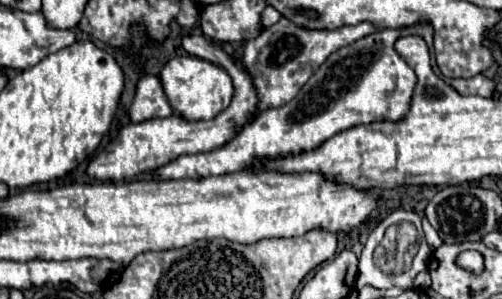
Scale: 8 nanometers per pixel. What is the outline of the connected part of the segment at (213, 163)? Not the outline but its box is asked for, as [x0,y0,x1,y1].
[155,23,433,179]

